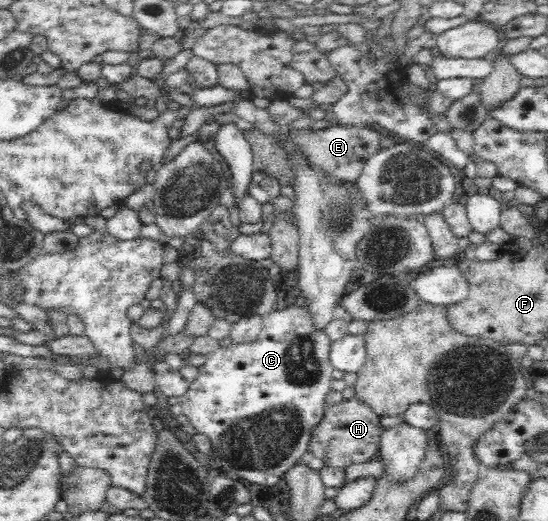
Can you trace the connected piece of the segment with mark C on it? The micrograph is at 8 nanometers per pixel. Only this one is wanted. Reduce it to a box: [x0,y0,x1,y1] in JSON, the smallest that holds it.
[179,305,335,486]

